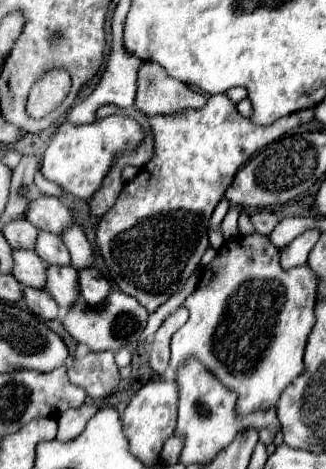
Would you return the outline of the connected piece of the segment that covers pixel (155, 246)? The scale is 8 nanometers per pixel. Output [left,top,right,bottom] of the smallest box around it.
[97,95,301,313]

